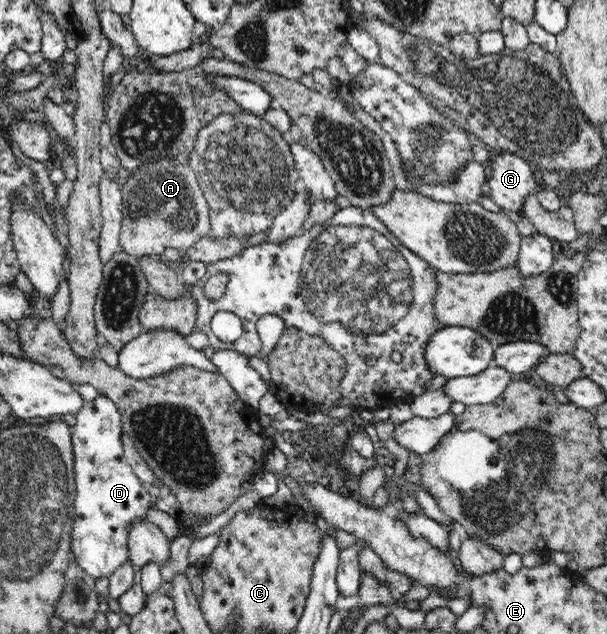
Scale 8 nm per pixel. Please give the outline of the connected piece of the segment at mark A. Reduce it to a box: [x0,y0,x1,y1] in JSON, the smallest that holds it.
[118,160,209,259]

